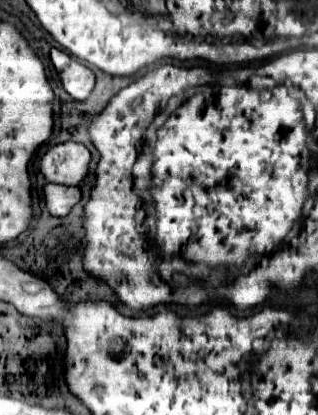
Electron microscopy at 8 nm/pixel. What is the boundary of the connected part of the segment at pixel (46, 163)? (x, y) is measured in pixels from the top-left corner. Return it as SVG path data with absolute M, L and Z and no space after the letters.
M67 141L49 147L41 161L41 173L51 183L79 185L89 171L91 151L83 143Z

